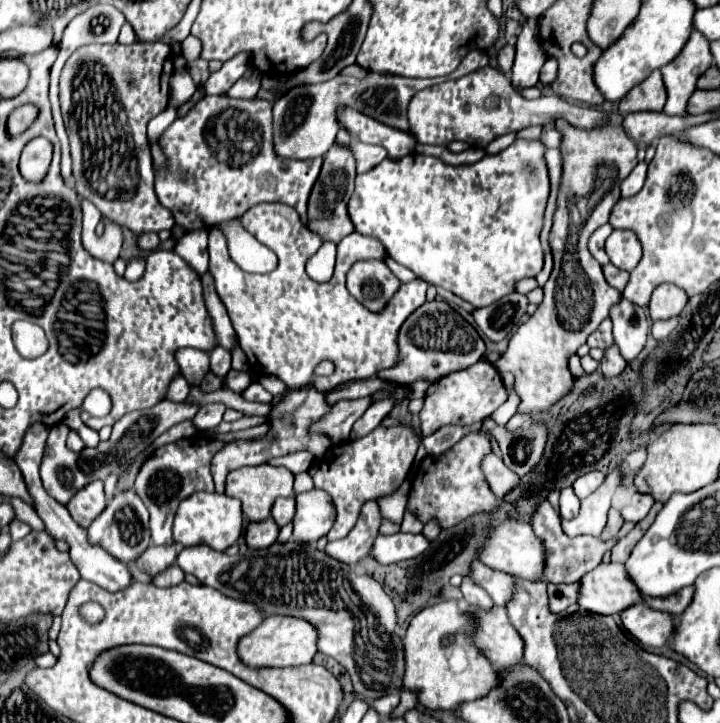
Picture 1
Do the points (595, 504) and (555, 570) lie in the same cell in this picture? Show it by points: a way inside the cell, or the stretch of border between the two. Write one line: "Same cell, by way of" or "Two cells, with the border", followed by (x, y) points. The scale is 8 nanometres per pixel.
Two cells, with the border (561, 520), (561, 526), (564, 530), (564, 533), (566, 533), (566, 535), (569, 535), (570, 537), (577, 537), (578, 535), (600, 536)

